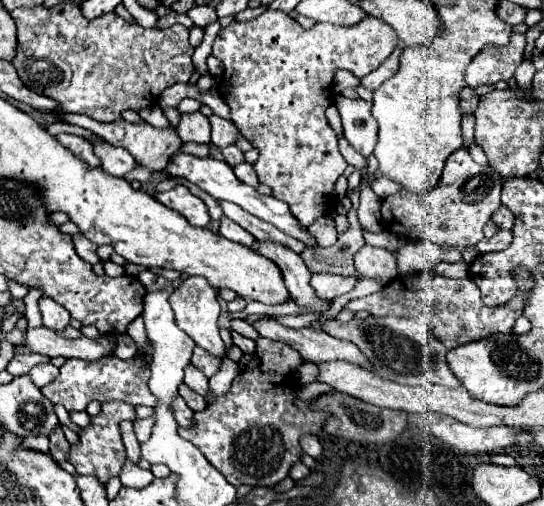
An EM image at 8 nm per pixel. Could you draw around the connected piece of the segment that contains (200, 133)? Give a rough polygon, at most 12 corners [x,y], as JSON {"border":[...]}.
{"border":[[182,113],[176,133],[184,143],[210,143],[210,121]]}

